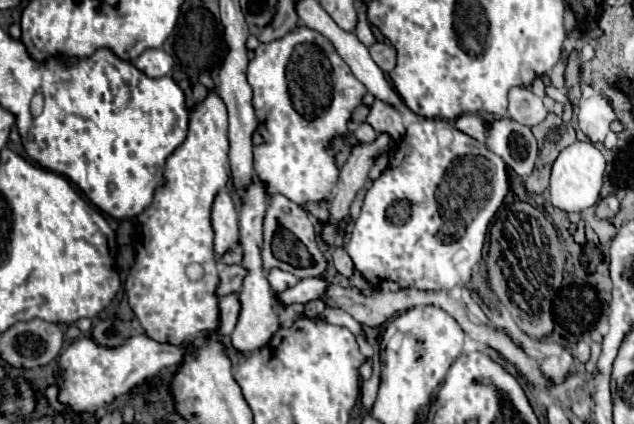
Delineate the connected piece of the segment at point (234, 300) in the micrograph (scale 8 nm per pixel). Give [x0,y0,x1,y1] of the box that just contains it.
[220,294,240,338]

